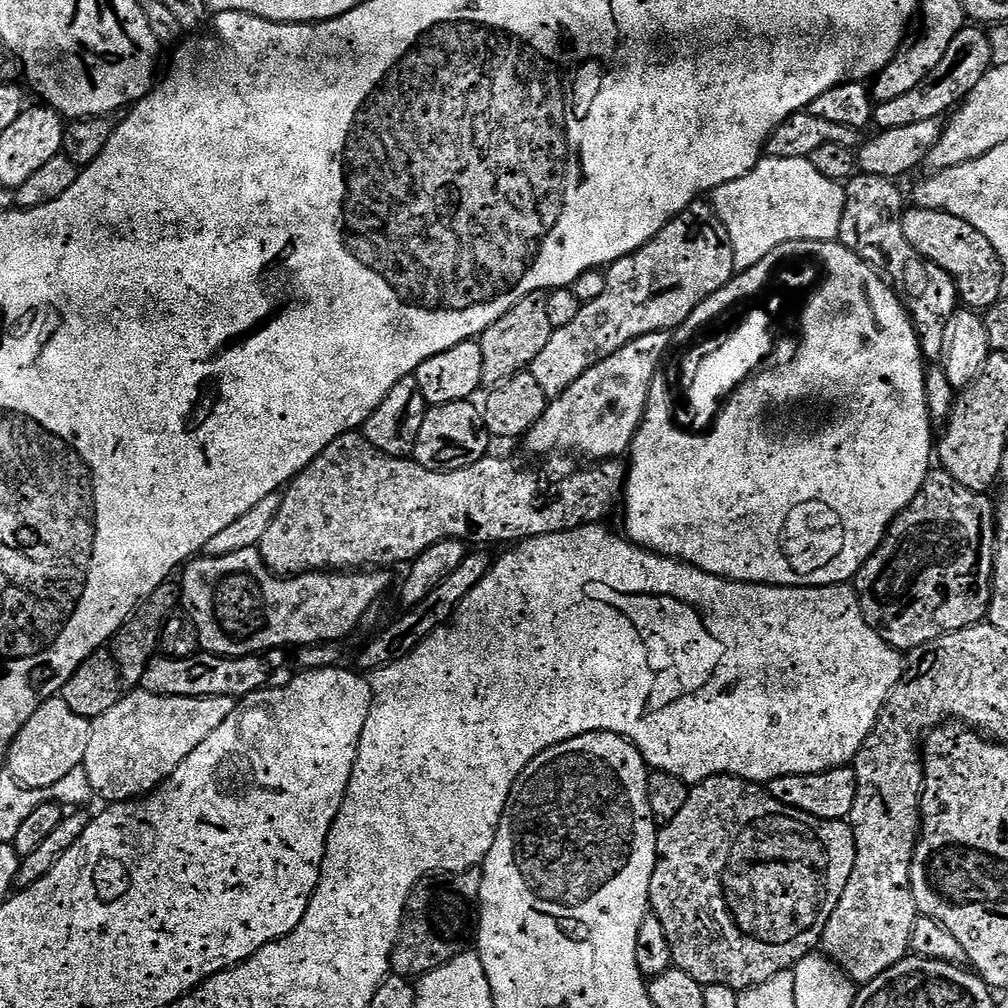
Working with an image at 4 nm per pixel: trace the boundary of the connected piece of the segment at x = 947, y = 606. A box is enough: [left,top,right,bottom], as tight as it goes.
[854,470,998,654]

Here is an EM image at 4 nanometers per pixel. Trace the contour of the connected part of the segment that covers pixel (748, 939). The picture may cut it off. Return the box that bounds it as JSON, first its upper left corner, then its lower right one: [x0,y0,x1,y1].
[648,776,856,994]

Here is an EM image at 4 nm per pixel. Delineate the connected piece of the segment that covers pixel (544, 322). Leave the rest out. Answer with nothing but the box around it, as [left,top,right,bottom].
[478,292,552,386]

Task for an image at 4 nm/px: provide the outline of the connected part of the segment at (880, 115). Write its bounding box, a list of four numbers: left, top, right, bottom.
[874,26,993,129]

